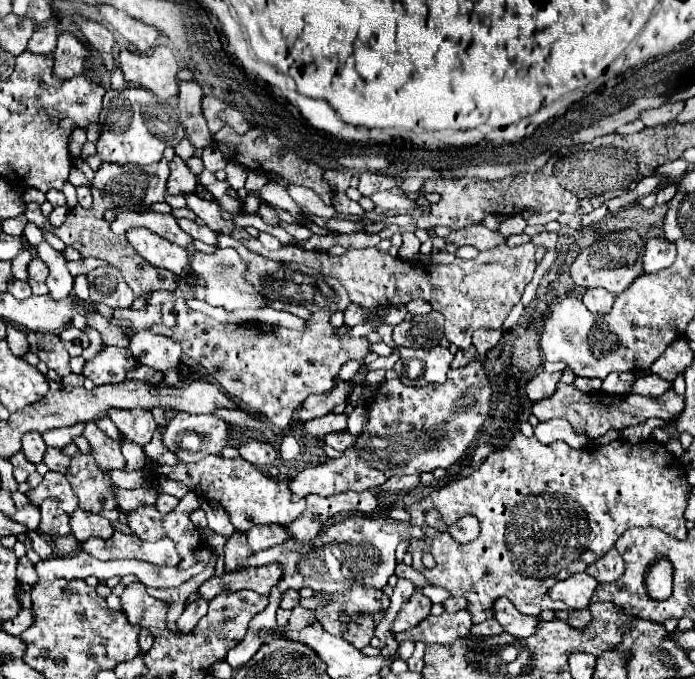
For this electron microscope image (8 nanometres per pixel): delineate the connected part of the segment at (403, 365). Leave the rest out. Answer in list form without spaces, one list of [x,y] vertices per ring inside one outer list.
[[[433,347],[429,351],[415,351],[415,349],[399,349],[401,359],[395,363],[395,371],[403,383],[413,385],[429,385],[437,381],[445,381],[453,355],[445,347]]]

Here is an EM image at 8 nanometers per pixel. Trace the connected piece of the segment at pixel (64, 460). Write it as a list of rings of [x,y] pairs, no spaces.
[[[49,447],[47,453],[45,453],[45,459],[43,463],[49,467],[49,471],[59,471],[59,473],[65,473],[67,467],[69,467],[69,457],[63,455],[61,449],[53,449]]]

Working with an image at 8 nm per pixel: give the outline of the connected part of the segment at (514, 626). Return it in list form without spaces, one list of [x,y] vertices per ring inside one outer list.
[[[501,597],[497,599],[495,603],[495,617],[499,621],[499,625],[503,627],[505,633],[511,633],[515,637],[529,637],[529,635],[535,635],[537,631],[537,623],[539,619],[537,617],[527,617],[527,615],[521,615],[515,605]]]

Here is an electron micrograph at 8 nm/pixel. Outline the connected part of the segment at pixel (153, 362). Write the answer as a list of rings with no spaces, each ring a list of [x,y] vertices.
[[[141,331],[131,337],[129,351],[141,365],[163,371],[165,383],[179,383],[179,365],[183,359],[179,343],[173,343],[163,335],[149,335],[149,331]]]

